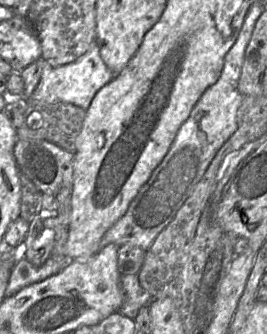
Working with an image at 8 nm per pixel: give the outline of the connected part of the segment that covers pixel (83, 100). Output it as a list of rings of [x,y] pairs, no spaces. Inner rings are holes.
[[[95,42],[84,55],[73,62],[62,65],[46,62],[39,84],[28,100],[70,103],[86,110],[97,92],[114,76],[114,73],[101,58],[98,44]]]

